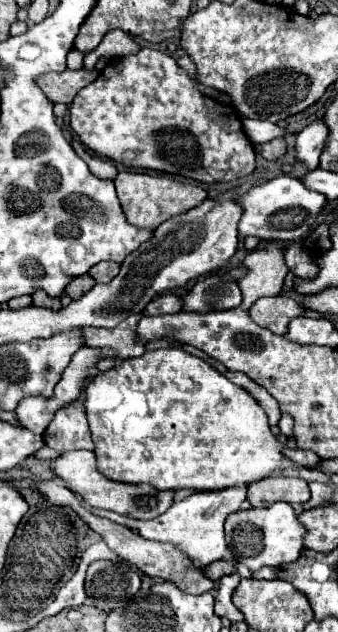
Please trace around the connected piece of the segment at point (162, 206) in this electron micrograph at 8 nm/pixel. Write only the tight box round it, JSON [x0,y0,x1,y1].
[114,172,208,230]

